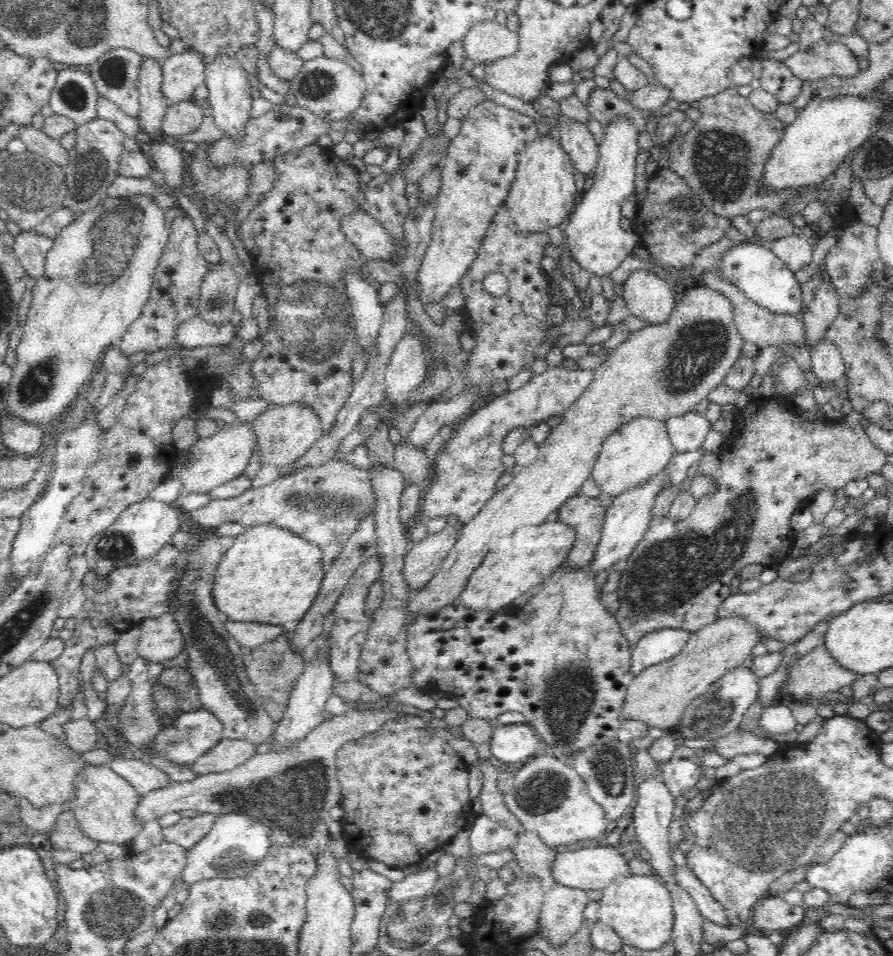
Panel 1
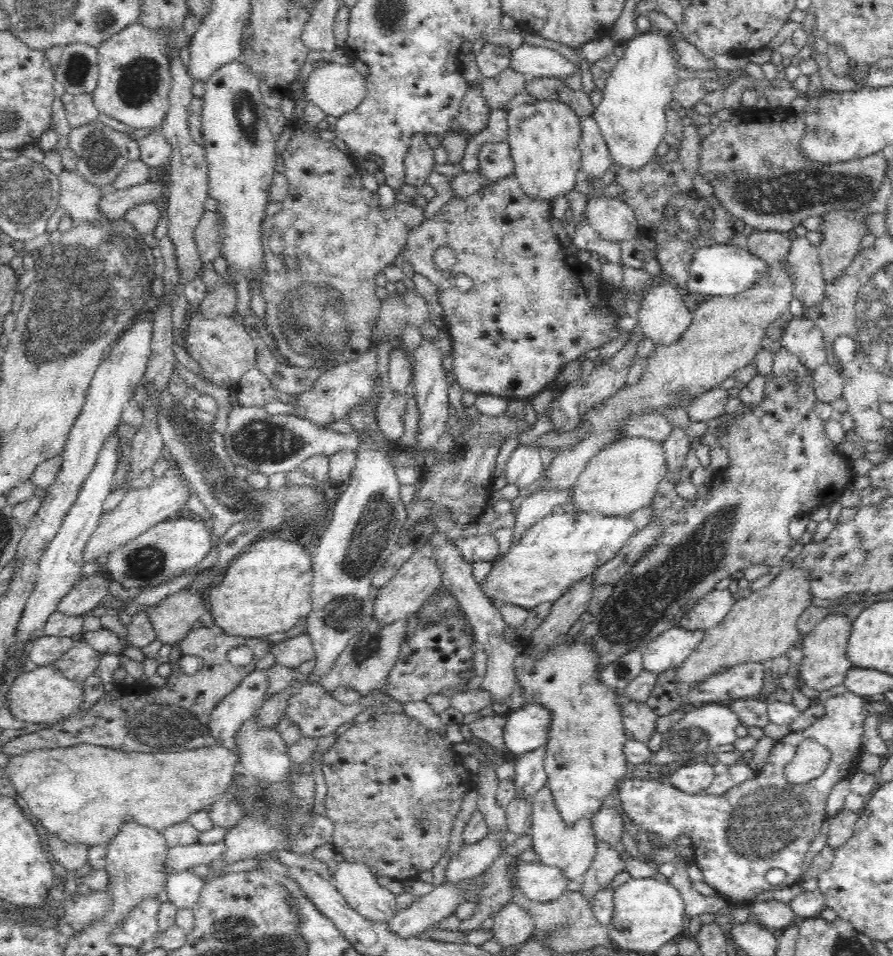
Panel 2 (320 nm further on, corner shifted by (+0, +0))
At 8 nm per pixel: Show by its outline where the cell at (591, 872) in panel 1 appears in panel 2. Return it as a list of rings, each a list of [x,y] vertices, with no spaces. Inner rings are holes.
[[[518,861],[516,870],[515,886],[534,902],[550,902],[566,892],[568,880],[562,868]]]

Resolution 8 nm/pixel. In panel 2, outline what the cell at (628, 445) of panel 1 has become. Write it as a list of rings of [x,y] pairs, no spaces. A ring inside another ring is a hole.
[[[628,436],[620,438],[614,444],[604,447],[596,456],[590,459],[586,468],[581,472],[575,486],[571,489],[571,500],[578,512],[600,511],[604,516],[629,515],[652,502],[658,484],[667,474],[667,460],[663,443],[650,437]]]

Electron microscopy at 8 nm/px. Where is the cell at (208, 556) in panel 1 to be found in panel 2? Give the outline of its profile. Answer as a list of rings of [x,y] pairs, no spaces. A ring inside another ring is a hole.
[[[254,712],[248,720],[241,724],[240,730],[233,737],[233,744],[235,744],[236,752],[239,756],[236,772],[254,772],[255,776],[263,780],[277,780],[287,777],[289,764],[287,743],[274,725],[268,727],[268,725],[260,723],[260,716],[257,712]]]

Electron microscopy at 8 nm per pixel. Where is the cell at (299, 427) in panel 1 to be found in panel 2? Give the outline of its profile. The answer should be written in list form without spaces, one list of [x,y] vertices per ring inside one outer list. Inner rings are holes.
[[[370,347],[369,350],[367,350],[366,352],[363,352],[358,359],[351,360],[350,362],[348,362],[348,364],[340,364],[337,366],[337,368],[331,369],[330,371],[327,371],[325,374],[322,374],[322,376],[316,378],[316,381],[314,381],[312,384],[312,388],[306,389],[304,392],[298,395],[298,402],[296,404],[295,404],[295,397],[293,398],[294,401],[292,402],[292,405],[297,407],[297,411],[295,412],[295,414],[290,414],[290,415],[296,415],[302,419],[308,419],[309,422],[314,423],[318,427],[328,427],[332,422],[336,422],[336,420],[340,420],[340,418],[344,418],[344,416],[346,416],[346,414],[348,414],[348,412],[350,412],[352,408],[354,408],[356,405],[359,405],[361,402],[365,400],[366,397],[369,396],[369,394],[371,393],[371,389],[377,383],[375,382],[375,380],[378,378],[377,356],[378,356],[378,352],[376,350],[371,350],[371,347]]]

